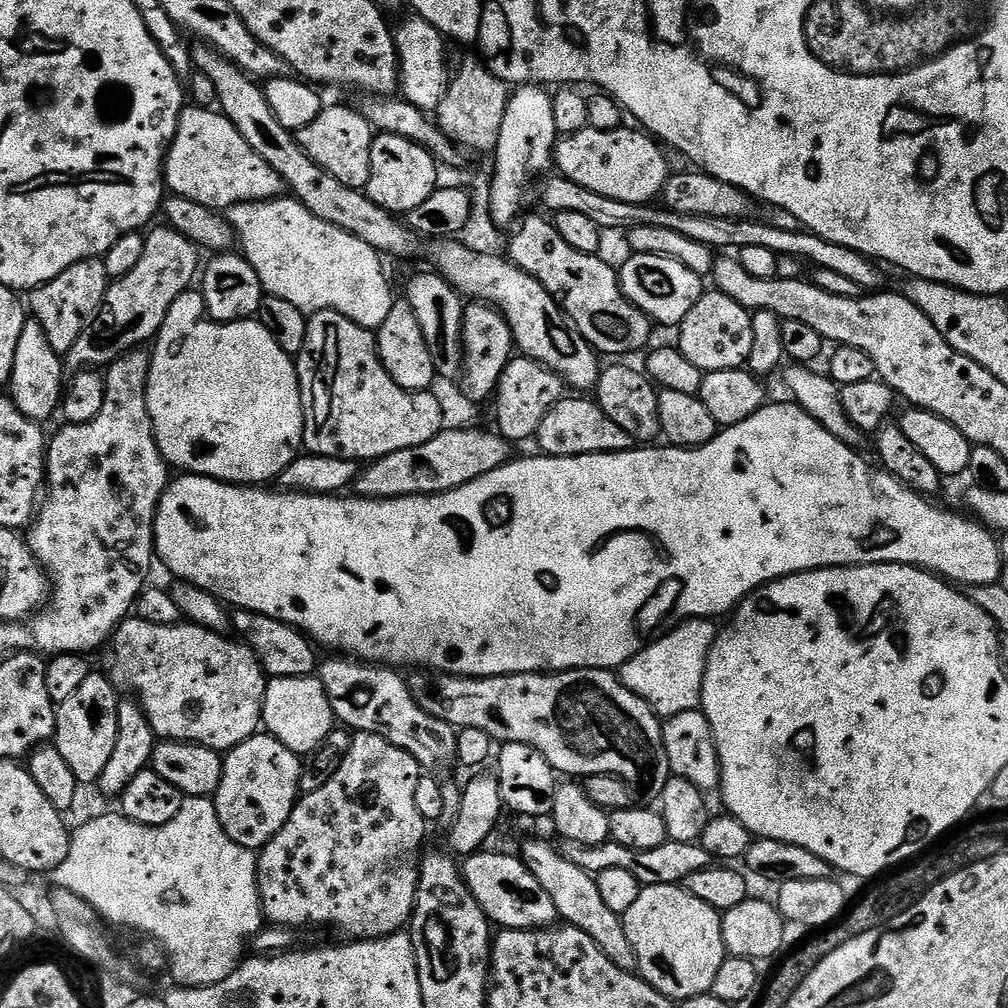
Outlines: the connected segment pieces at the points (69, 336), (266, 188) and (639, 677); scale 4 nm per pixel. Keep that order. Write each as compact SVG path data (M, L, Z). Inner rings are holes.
M97 258L78 262L70 266L70 270L62 270L58 278L32 289L31 319L37 320L42 330L46 330L46 338L56 352L67 354L74 346L74 342L82 338L82 330L90 327L104 304L109 283L110 277L103 259Z
M199 106L185 107L180 113L176 133L164 158L164 182L171 195L192 199L213 210L231 210L236 204L249 204L251 200L274 200L286 192L278 170L274 170L274 166L270 166L270 162L266 162L266 158L262 158L242 134L238 134L223 112Z
M689 618L669 627L645 644L641 652L634 654L634 658L630 658L630 662L618 670L626 690L642 698L642 702L650 705L652 711L661 718L697 711L700 708L708 651L714 646L718 635L718 628L712 624L715 623L708 618Z

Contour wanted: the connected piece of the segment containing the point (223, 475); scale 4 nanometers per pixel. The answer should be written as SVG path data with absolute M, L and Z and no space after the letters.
M189 290L180 295L174 306L170 306L170 314L166 314L166 322L162 322L160 333L151 345L150 355L152 361L148 375L148 413L156 435L156 445L173 469L180 468L176 470L194 476L209 476L222 480L225 484L264 486L269 483L267 480L275 481L279 478L282 470L286 470L286 466L290 466L290 462L301 455L304 442L304 407L296 362L286 354L286 350L282 350L282 346L278 346L278 342L274 342L274 334L270 334L270 330L266 330L266 326L262 326L259 319L235 320L232 324L219 323L206 315L203 295L199 291Z

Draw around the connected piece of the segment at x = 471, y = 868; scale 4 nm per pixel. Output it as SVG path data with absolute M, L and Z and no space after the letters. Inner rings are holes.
M481 850L467 857L462 864L462 875L470 894L482 906L489 921L501 929L517 928L551 928L557 923L558 913L554 902L550 902L550 894L539 884L538 878L530 874L519 855L507 856L504 852L488 852Z

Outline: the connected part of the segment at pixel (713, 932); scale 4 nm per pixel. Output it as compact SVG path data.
M679 884L670 886L641 887L634 906L626 910L622 917L626 938L630 938L630 946L636 955L636 966L639 975L663 996L673 1002L683 1002L692 996L703 996L711 993L714 978L722 967L725 958L724 943L722 942L721 913L715 908L706 906L702 898L694 898L687 888Z

